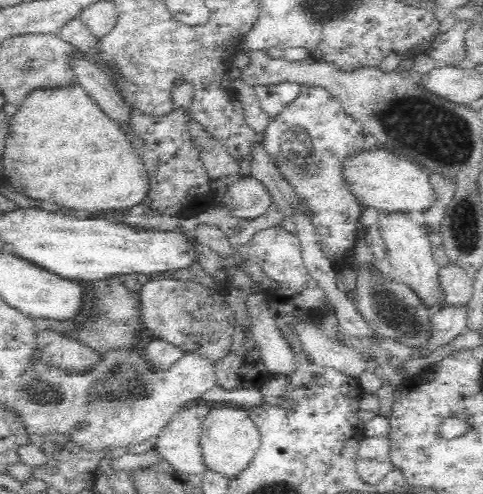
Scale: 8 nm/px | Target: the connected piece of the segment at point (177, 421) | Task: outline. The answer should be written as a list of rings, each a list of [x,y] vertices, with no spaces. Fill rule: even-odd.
[[[202,402],[195,406],[187,406],[170,418],[157,437],[155,448],[159,450],[163,460],[184,475],[200,475],[207,468],[200,446],[200,437],[202,422],[209,410],[210,406]]]

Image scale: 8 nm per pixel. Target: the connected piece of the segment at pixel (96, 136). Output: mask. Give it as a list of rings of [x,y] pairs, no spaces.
[[[78,84],[72,88],[60,88],[60,90],[36,90],[30,96],[25,97],[19,106],[19,111],[12,117],[11,131],[5,144],[4,165],[7,184],[11,185],[16,192],[32,201],[38,201],[40,206],[62,207],[69,212],[76,213],[77,217],[88,217],[90,214],[98,214],[98,212],[126,212],[129,208],[141,206],[144,198],[149,194],[150,182],[147,170],[143,167],[143,161],[136,154],[130,139],[119,128],[119,125],[108,118],[99,106],[86,95],[86,92]]]

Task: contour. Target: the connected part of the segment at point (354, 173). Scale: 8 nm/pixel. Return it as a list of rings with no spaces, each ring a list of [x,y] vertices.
[[[382,146],[371,150],[360,150],[348,154],[340,162],[340,175],[348,191],[360,204],[375,208],[378,212],[413,212],[426,210],[435,202],[435,193],[429,183],[429,176],[418,164],[397,157]]]

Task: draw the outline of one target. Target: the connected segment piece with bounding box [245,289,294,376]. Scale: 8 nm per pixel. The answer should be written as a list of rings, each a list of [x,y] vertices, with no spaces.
[[[258,289],[253,295],[250,293],[245,299],[252,319],[255,346],[268,373],[272,376],[288,374],[294,368],[294,353],[276,328],[276,321],[266,300],[264,289]]]

